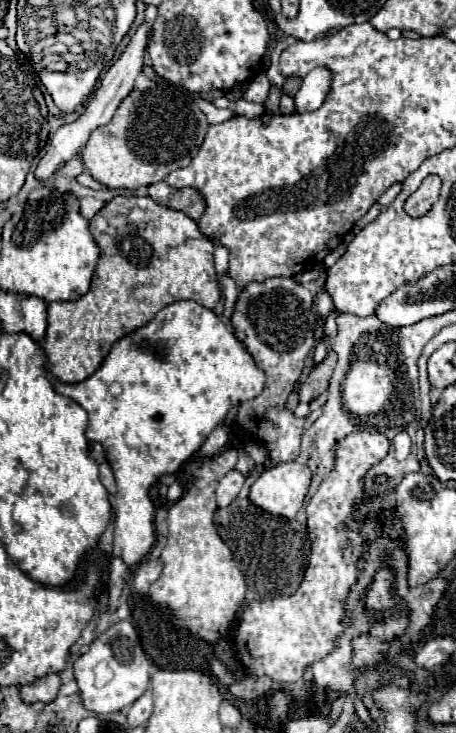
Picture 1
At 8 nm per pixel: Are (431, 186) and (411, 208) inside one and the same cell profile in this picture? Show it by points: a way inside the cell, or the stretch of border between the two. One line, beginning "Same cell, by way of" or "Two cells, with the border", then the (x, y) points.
Same cell, by way of (409, 206)

